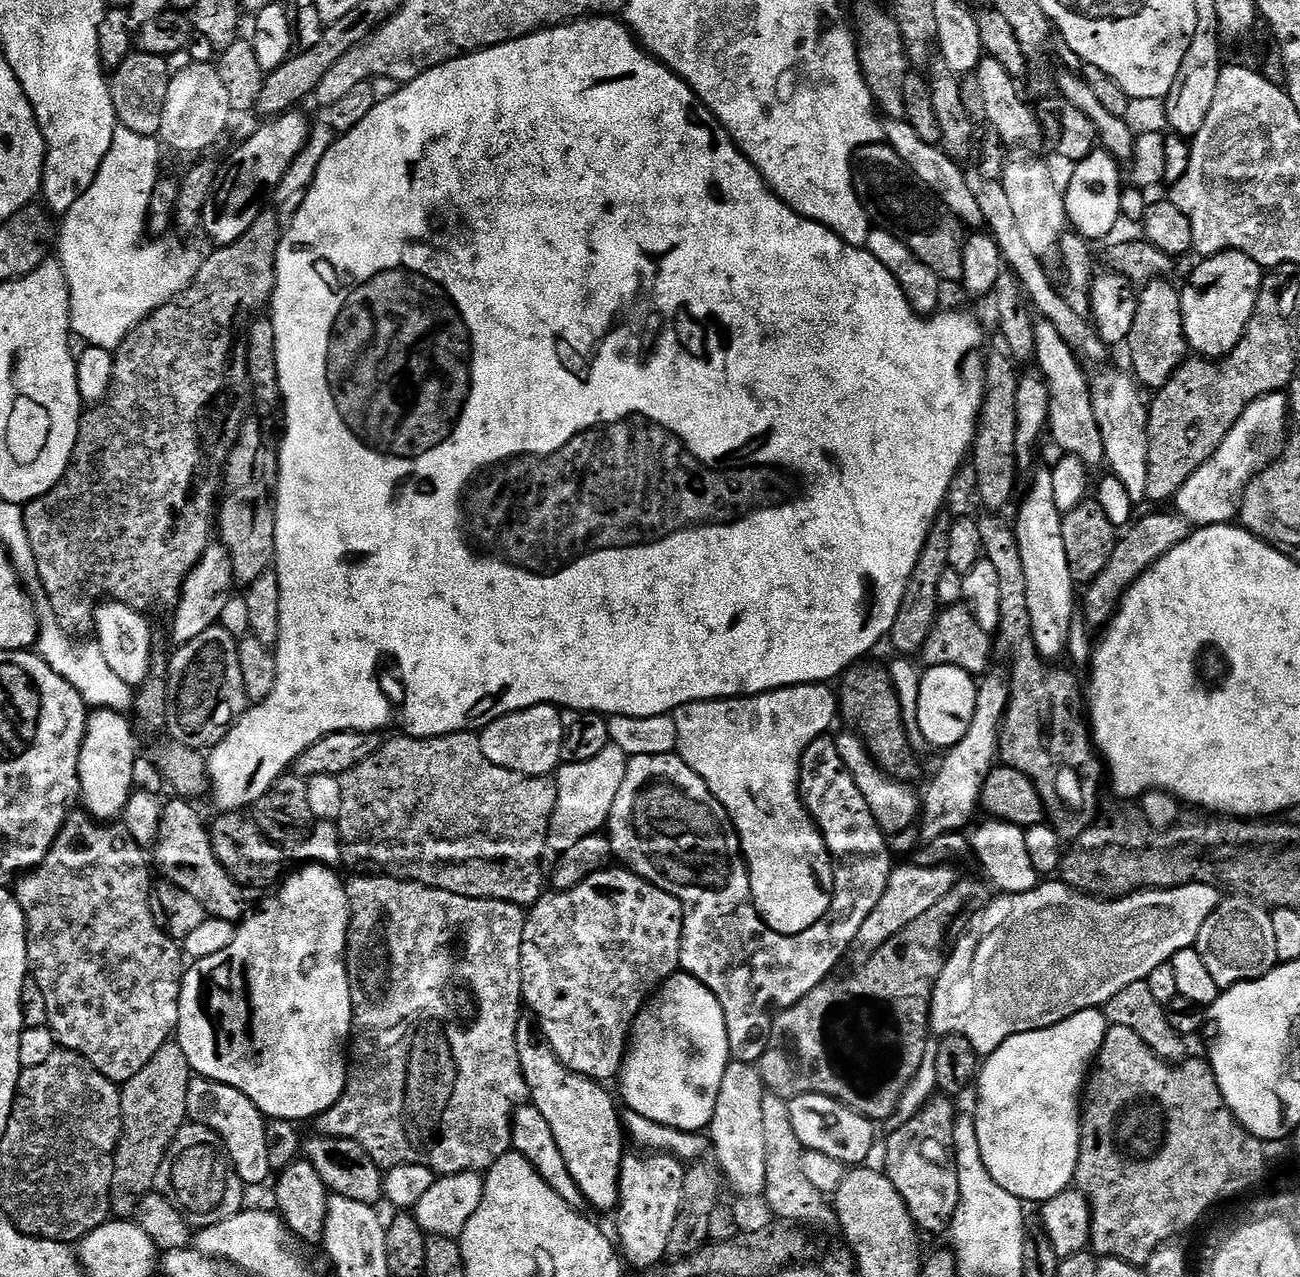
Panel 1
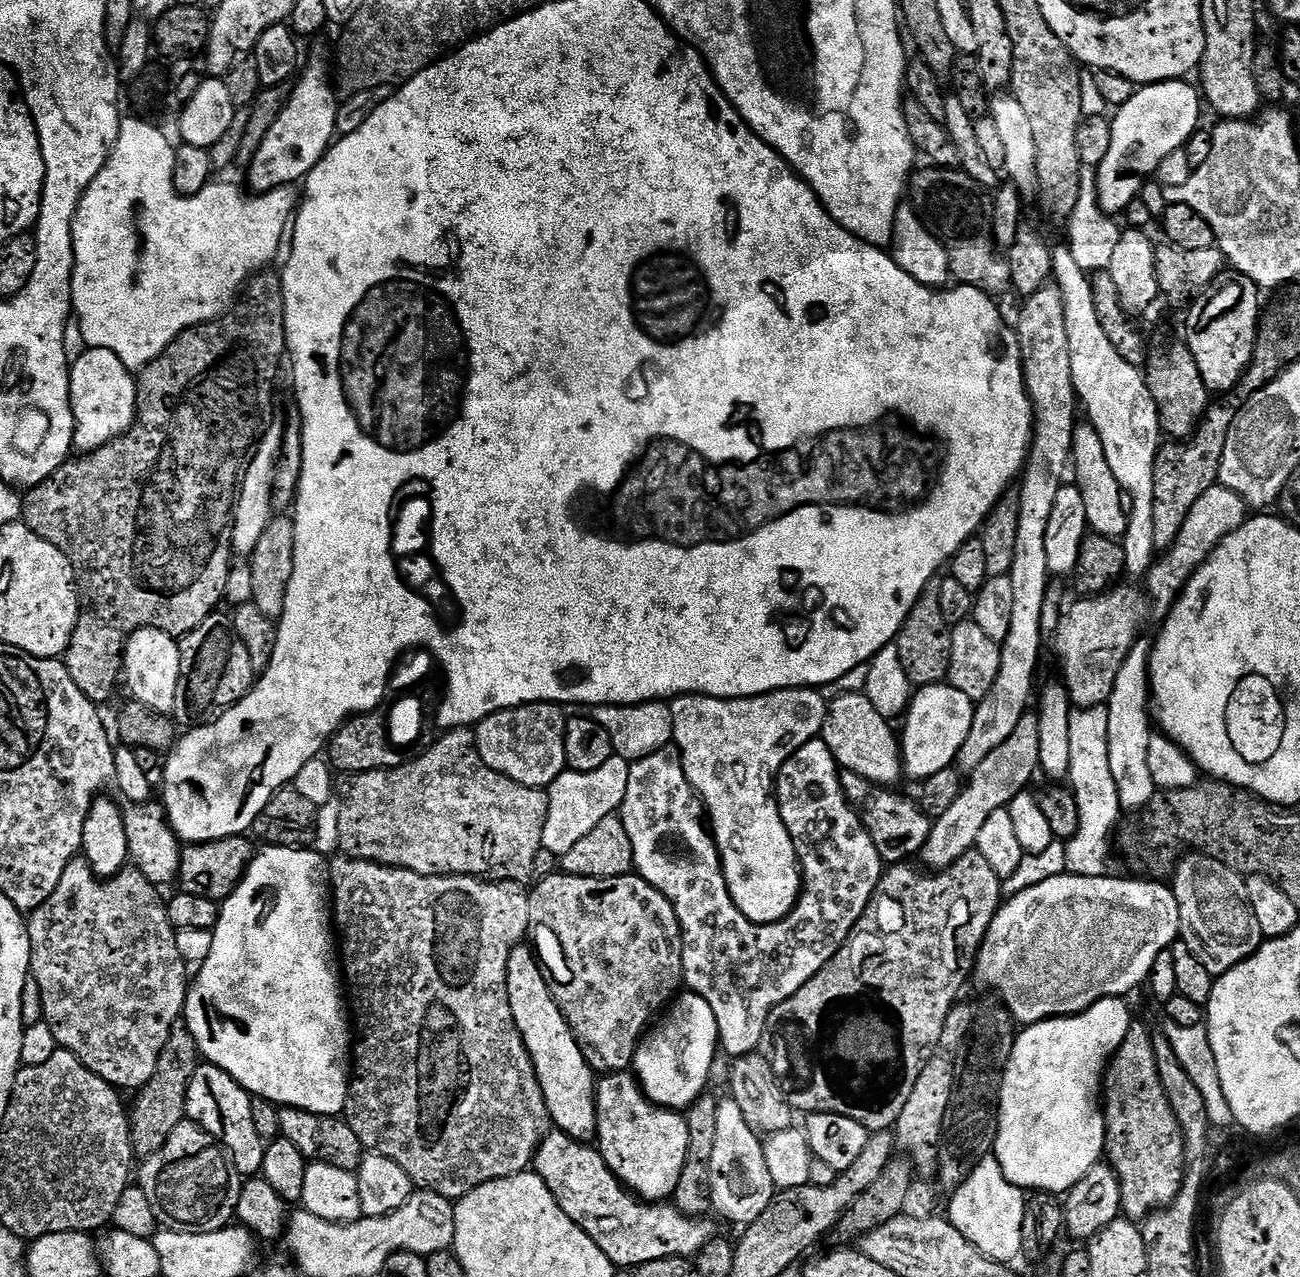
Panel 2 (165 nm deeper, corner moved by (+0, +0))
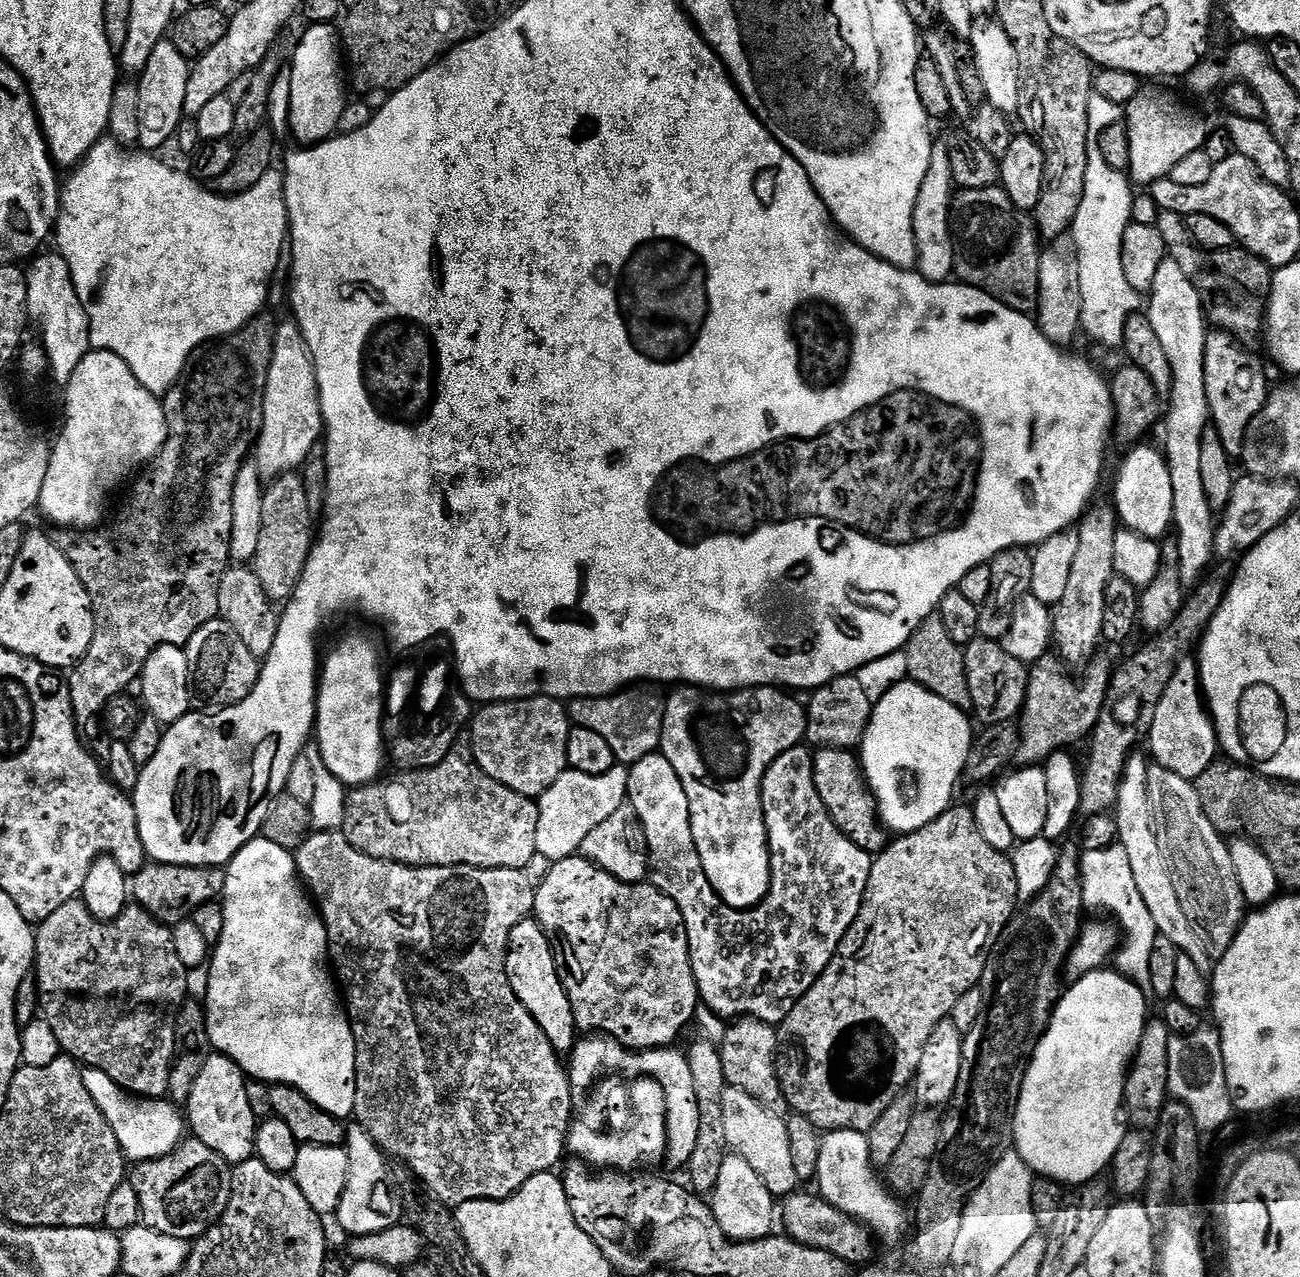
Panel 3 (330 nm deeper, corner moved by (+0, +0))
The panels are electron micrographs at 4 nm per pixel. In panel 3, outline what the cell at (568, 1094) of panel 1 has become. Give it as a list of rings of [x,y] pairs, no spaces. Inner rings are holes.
[[[534,918],[523,920],[518,922],[518,926],[514,926],[508,943],[506,970],[510,978],[510,986],[514,986],[514,994],[518,994],[518,1002],[522,1002],[526,1010],[530,1010],[534,1022],[538,1022],[542,1034],[546,1034],[546,1038],[550,1040],[550,1046],[556,1053],[571,1053],[578,1039],[572,1003],[564,989],[553,941],[544,931],[544,927]]]

